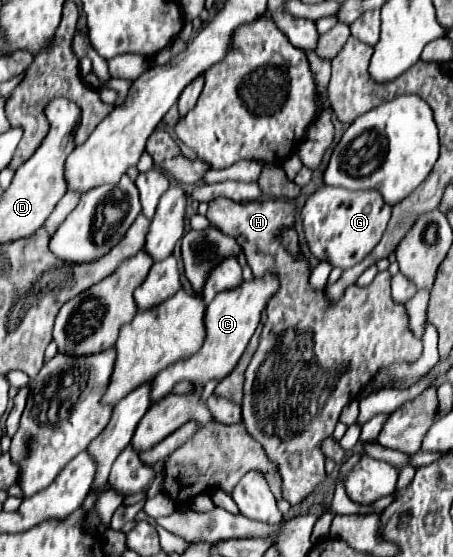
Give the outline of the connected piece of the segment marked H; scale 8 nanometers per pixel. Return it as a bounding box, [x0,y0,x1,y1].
[205,198,423,504]

